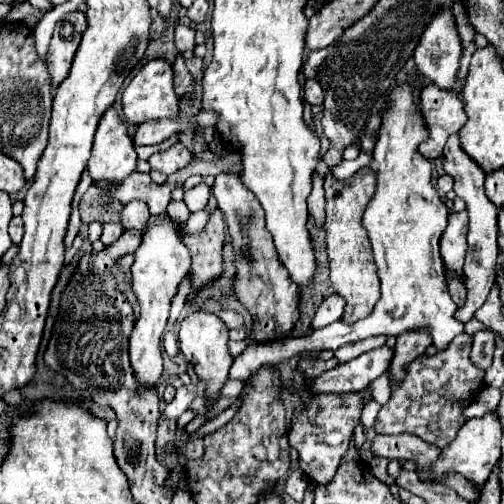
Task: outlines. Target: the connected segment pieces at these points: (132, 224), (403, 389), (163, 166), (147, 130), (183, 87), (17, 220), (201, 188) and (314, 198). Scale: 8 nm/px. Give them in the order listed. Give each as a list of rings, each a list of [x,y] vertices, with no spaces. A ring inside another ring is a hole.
[[[138,200],[128,202],[128,204],[124,206],[124,210],[122,210],[122,224],[124,224],[128,230],[144,230],[148,218],[150,218],[148,206],[146,206],[144,202],[138,202]]]
[[[468,334],[456,336],[452,344],[434,356],[416,358],[406,372],[402,384],[392,384],[392,398],[384,404],[376,418],[378,434],[416,434],[422,440],[439,448],[450,444],[456,438],[456,432],[466,422],[462,410],[472,402],[474,394],[484,386],[484,372],[470,362],[470,344]]]
[[[174,144],[172,148],[156,152],[154,156],[150,156],[148,162],[150,162],[152,170],[158,170],[158,172],[168,176],[168,174],[184,168],[190,162],[190,158],[192,158],[192,154],[188,152],[188,148],[184,148],[182,144]]]
[[[174,118],[174,120],[150,120],[138,126],[138,130],[132,136],[132,144],[134,148],[144,146],[144,144],[160,144],[166,138],[170,138],[174,132],[184,130],[188,124],[188,120],[182,118]]]
[[[178,52],[176,62],[174,62],[174,86],[176,86],[176,94],[182,98],[186,92],[192,90],[192,78],[188,74],[188,68],[184,64],[184,56],[182,52]]]
[[[14,216],[10,220],[10,238],[16,246],[22,242],[22,218],[20,216]]]
[[[203,182],[196,185],[196,188],[184,192],[184,202],[188,204],[188,208],[190,208],[192,212],[198,212],[198,210],[205,208],[208,204],[209,197],[210,187]]]
[[[314,174],[314,188],[308,198],[308,210],[318,224],[324,222],[324,190],[322,190],[322,178],[318,174]]]

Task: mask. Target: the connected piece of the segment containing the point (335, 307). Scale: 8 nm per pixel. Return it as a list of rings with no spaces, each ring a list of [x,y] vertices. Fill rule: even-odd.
[[[332,294],[330,298],[326,298],[320,308],[316,310],[316,316],[312,320],[312,330],[316,328],[324,328],[336,320],[342,318],[342,312],[344,312],[344,300],[338,296],[338,294]]]

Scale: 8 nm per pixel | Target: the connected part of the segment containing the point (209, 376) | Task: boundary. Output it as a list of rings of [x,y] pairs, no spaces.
[[[196,308],[180,322],[178,338],[180,338],[178,342],[180,342],[182,354],[194,366],[200,380],[204,380],[208,384],[206,396],[208,398],[216,396],[218,390],[222,388],[222,384],[226,382],[230,364],[232,364],[232,356],[228,354],[228,326],[218,318],[216,312],[206,312],[202,308]]]

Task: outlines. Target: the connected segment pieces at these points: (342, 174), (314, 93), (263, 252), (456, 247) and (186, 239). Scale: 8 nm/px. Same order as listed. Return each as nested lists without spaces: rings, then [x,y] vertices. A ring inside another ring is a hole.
[[[362,152],[360,158],[356,158],[356,160],[344,160],[342,164],[338,164],[336,170],[332,172],[332,176],[334,176],[336,180],[348,180],[348,178],[354,176],[362,166],[368,166],[368,164],[370,164],[370,156],[366,156],[366,154]]]
[[[306,80],[306,84],[304,84],[304,98],[312,106],[324,102],[324,88],[320,88],[318,80]]]
[[[218,174],[212,186],[212,194],[218,200],[218,208],[224,212],[236,254],[236,296],[238,300],[256,316],[254,338],[264,342],[268,338],[282,338],[298,320],[298,292],[296,284],[290,280],[286,268],[278,262],[272,236],[264,228],[264,212],[256,196],[240,182],[236,174]],[[244,248],[252,250],[252,260],[248,262],[240,252]]]
[[[452,212],[448,216],[448,226],[440,240],[440,254],[444,260],[444,268],[462,282],[466,280],[462,270],[466,256],[466,232],[468,232],[468,214]]]
[[[214,210],[204,232],[190,236],[182,234],[182,242],[192,252],[192,288],[198,290],[222,272],[224,220],[222,212]]]

